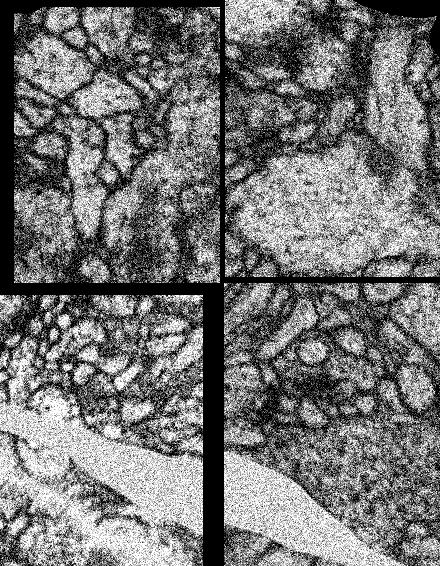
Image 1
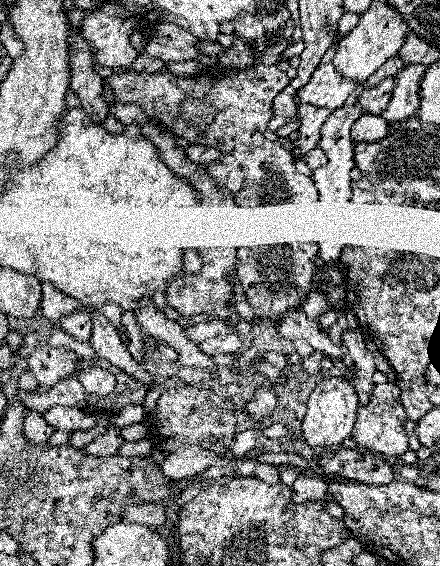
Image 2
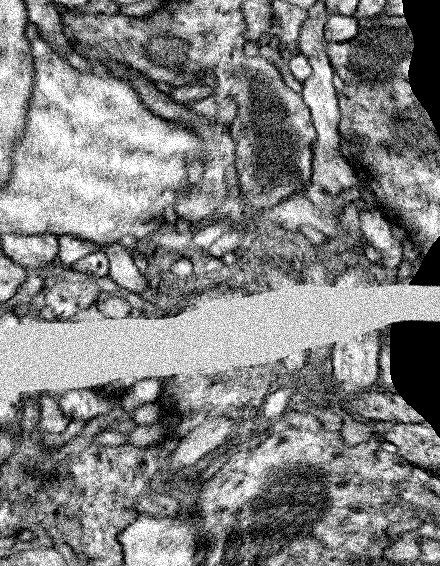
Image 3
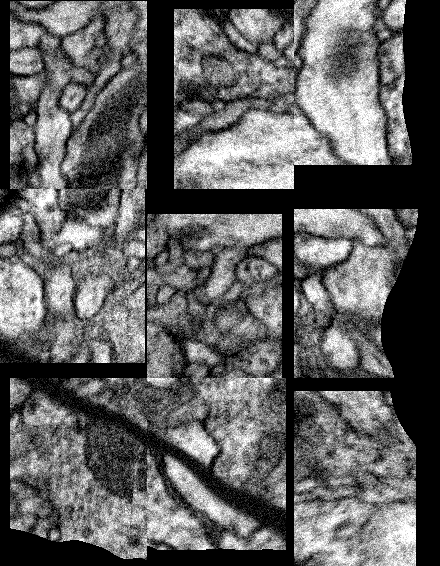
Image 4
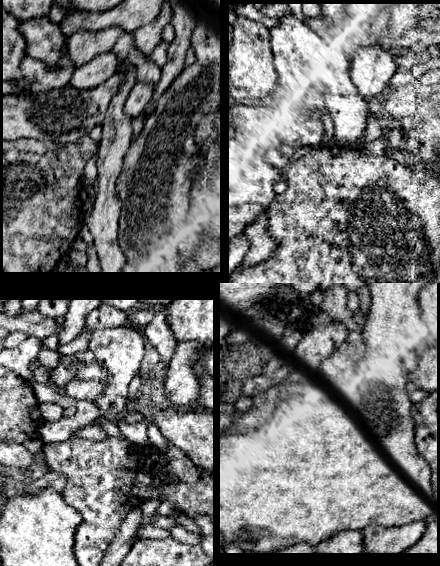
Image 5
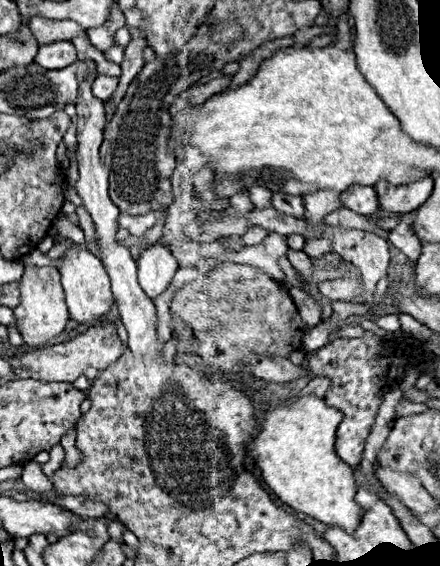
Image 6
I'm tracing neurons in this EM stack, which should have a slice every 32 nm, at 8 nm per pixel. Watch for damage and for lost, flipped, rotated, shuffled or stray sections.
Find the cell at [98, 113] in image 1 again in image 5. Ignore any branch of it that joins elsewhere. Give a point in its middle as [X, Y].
[144, 3]

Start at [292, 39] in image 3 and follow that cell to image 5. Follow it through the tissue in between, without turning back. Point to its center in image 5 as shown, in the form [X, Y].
[149, 36]

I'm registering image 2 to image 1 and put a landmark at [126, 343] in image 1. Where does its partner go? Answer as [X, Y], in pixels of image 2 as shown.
[265, 338]

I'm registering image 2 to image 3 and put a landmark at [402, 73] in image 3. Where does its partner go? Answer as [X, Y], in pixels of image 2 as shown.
[431, 179]

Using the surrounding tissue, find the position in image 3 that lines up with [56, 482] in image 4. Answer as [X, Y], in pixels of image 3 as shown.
[376, 530]

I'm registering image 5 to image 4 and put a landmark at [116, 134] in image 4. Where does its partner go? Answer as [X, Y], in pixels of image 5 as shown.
[171, 145]

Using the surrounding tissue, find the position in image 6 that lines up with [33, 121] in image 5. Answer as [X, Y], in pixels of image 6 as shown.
[2, 96]

